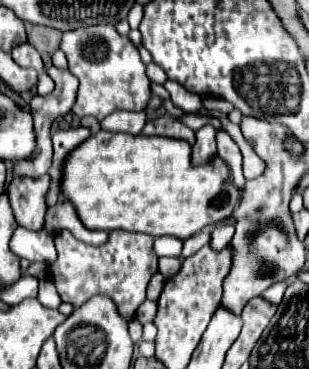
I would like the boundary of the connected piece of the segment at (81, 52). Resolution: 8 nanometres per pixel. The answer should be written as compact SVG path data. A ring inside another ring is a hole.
M93 25L65 31L59 49L67 55L69 71L79 79L79 93L73 113L81 119L91 115L103 121L113 111L145 111L153 97L151 81L145 75L145 63L129 37L115 31L113 25Z

